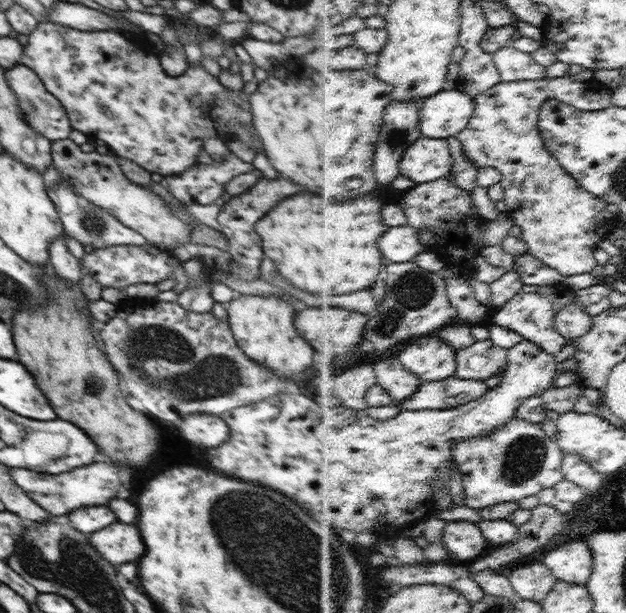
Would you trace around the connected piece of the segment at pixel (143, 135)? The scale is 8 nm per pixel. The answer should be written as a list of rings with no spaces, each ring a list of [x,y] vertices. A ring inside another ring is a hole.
[[[44,21],[36,25],[36,28],[28,35],[28,43],[23,46],[23,53],[19,62],[26,65],[27,68],[30,68],[30,70],[40,78],[40,81],[44,83],[45,89],[58,98],[62,106],[66,109],[71,127],[74,130],[84,133],[89,141],[106,144],[116,156],[132,160],[132,162],[136,162],[136,164],[139,164],[142,168],[145,168],[151,173],[156,172],[167,177],[171,174],[178,174],[186,171],[187,168],[198,163],[198,152],[203,148],[206,138],[220,138],[225,143],[231,140],[239,140],[247,144],[250,148],[253,148],[256,154],[265,154],[262,141],[259,139],[252,125],[253,118],[248,95],[244,95],[242,91],[231,91],[225,88],[219,80],[210,75],[201,64],[198,66],[188,66],[188,69],[180,76],[169,76],[162,70],[158,56],[148,56],[148,54],[140,52],[139,48],[135,48],[133,44],[128,44],[128,42],[124,40],[124,37],[125,36],[120,36],[120,31],[76,30],[71,26],[56,25],[54,22]]]

